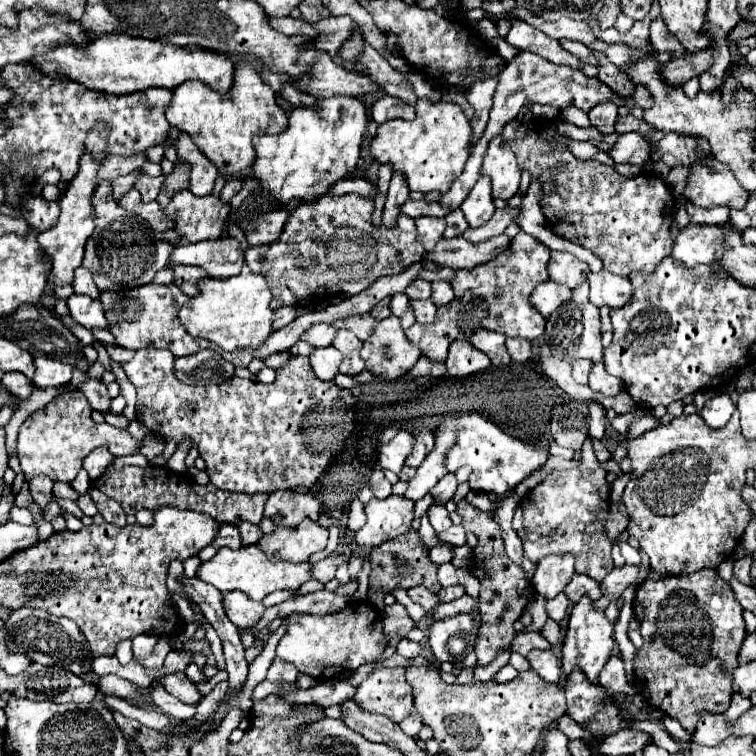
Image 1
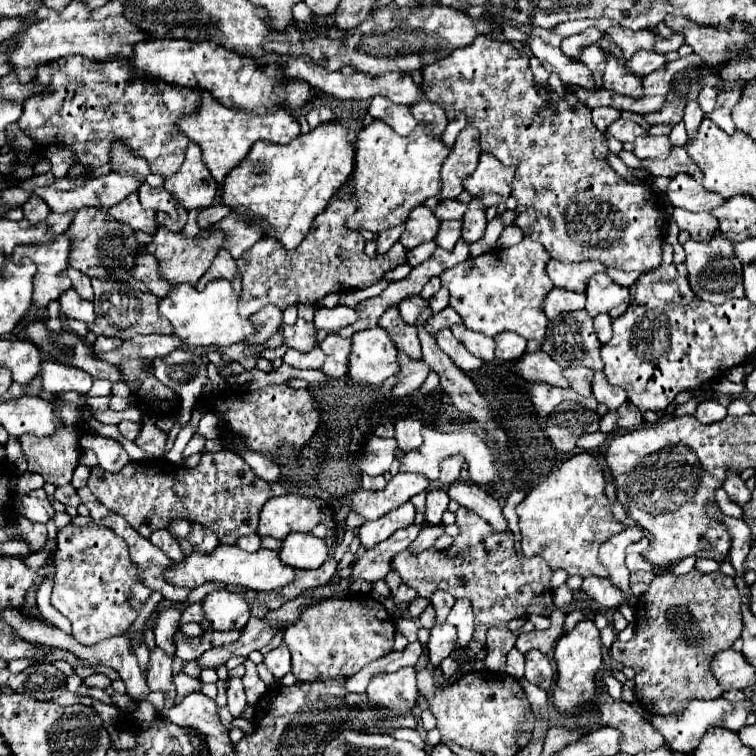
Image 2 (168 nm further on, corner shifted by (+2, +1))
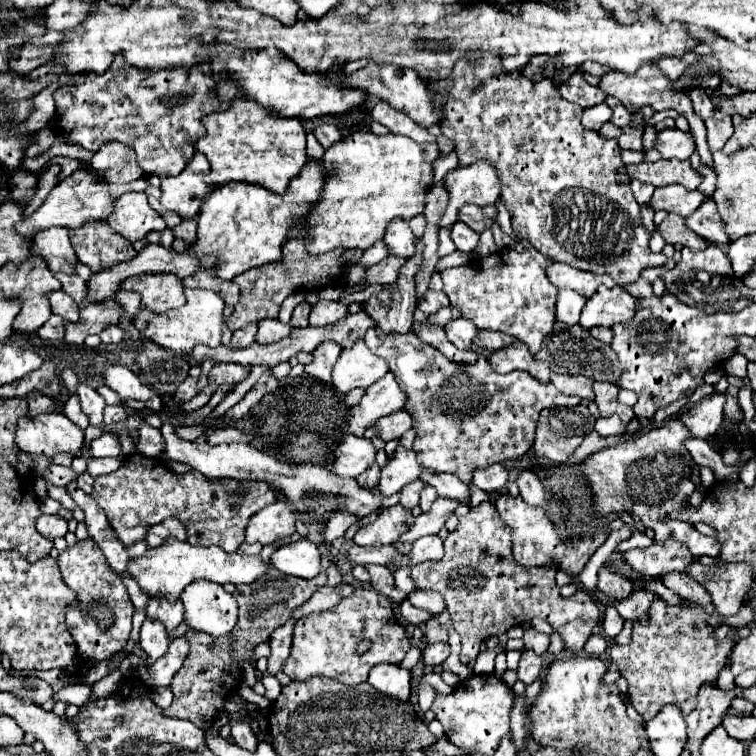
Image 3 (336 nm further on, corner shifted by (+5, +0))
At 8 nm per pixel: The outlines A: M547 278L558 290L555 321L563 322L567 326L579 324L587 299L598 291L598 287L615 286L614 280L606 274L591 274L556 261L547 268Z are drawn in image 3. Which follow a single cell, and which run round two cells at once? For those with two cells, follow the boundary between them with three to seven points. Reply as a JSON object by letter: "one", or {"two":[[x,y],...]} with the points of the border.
{"A":{"two":[[558,290],[560,288],[571,288],[586,299]]}}

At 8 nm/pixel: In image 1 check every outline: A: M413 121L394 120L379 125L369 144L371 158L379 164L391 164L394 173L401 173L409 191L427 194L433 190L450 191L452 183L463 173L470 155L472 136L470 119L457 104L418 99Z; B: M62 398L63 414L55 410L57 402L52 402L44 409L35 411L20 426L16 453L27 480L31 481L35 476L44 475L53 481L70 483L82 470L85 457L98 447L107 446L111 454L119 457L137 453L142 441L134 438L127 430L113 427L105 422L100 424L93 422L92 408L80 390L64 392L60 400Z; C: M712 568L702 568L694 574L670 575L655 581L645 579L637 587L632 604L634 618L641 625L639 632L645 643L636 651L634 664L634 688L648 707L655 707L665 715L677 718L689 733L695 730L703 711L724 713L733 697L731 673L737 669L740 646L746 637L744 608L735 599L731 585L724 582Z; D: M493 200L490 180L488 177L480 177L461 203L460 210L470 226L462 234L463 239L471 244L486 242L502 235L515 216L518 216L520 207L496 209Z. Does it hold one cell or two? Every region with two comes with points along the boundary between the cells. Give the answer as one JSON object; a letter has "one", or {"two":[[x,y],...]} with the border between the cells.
{"A":"one","B":"one","C":"one","D":{"two":[[495,208],[490,218],[484,223],[478,227],[469,227]]}}

